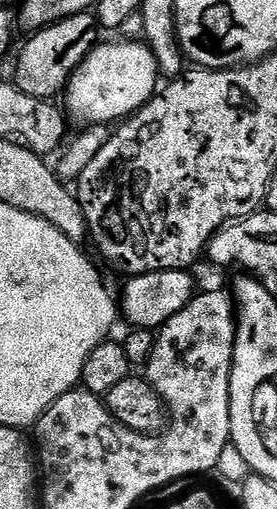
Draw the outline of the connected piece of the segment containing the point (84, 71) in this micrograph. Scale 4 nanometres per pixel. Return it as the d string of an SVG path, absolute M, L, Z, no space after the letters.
M115 38L112 44L100 42L81 62L81 66L77 66L77 70L71 76L65 89L65 97L67 96L66 111L76 116L79 120L84 120L83 124L87 126L106 126L110 120L114 122L122 121L124 118L130 117L139 111L157 91L155 83L161 80L161 73L157 66L157 58L153 54L153 50L148 48L146 43L140 42L138 39Z

